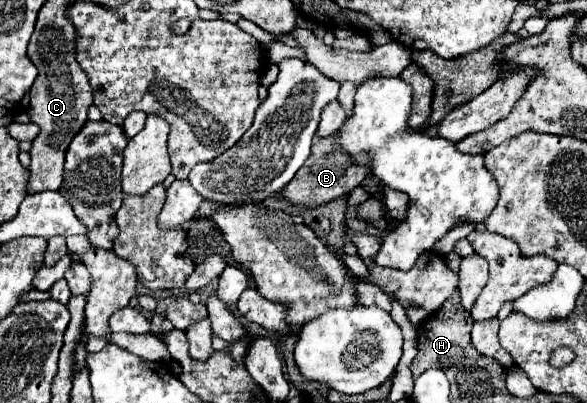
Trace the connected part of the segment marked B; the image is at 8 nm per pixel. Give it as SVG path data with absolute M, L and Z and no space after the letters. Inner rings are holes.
M315 135L307 165L303 165L303 169L299 169L299 173L295 173L295 177L281 191L281 195L293 205L305 205L305 207L323 205L327 201L335 201L343 195L349 195L355 187L361 185L361 181L365 179L367 173L369 173L367 167L355 165L343 151L335 149L335 141L321 139L319 135Z

